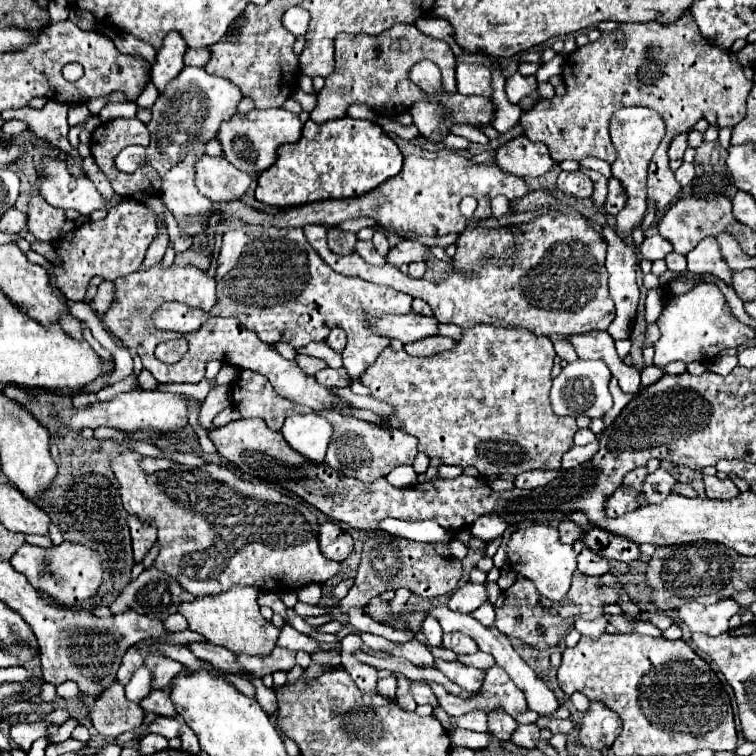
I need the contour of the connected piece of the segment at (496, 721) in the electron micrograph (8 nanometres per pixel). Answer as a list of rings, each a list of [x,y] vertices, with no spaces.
[[[497,706],[495,710],[491,710],[489,714],[489,732],[495,734],[501,742],[509,742],[517,722],[513,716],[509,716],[501,706]]]

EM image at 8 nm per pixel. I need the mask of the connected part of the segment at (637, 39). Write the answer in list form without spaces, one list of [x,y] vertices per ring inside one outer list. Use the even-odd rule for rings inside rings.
[[[687,12],[673,24],[659,24],[659,22],[647,22],[647,24],[619,24],[613,32],[603,32],[599,40],[589,42],[581,48],[577,48],[571,56],[565,58],[563,64],[563,80],[567,86],[565,96],[555,96],[551,100],[541,100],[537,106],[521,116],[519,124],[525,132],[525,136],[531,142],[543,142],[549,148],[549,154],[555,162],[563,160],[581,160],[585,156],[595,156],[605,162],[615,160],[615,148],[611,144],[611,138],[607,136],[609,130],[609,118],[615,110],[621,106],[647,106],[659,112],[659,116],[667,124],[667,134],[661,140],[657,152],[653,154],[651,166],[649,166],[649,178],[647,178],[647,200],[661,212],[671,206],[671,202],[677,198],[681,186],[675,180],[673,172],[669,170],[669,158],[667,148],[671,140],[677,134],[691,132],[693,126],[703,118],[705,110],[713,110],[717,114],[719,128],[723,126],[735,126],[745,116],[745,100],[753,88],[753,82],[745,78],[743,66],[739,62],[733,62],[729,52],[719,50],[711,46],[699,32],[693,16]],[[625,38],[625,44],[617,44],[617,40]]]

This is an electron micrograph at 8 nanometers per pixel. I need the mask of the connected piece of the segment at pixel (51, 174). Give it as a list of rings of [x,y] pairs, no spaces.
[[[57,156],[43,158],[41,176],[41,196],[45,196],[51,206],[61,210],[73,208],[79,214],[89,216],[95,210],[109,210],[123,200],[123,196],[117,194],[113,194],[111,200],[105,200],[89,178],[73,178],[67,172],[65,162]]]

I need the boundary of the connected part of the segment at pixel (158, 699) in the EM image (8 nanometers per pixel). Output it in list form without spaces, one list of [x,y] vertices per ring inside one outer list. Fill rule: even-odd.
[[[151,690],[151,694],[147,698],[141,700],[139,704],[145,712],[157,712],[161,716],[175,716],[177,718],[177,710],[175,704],[171,702],[171,696],[167,690]]]

